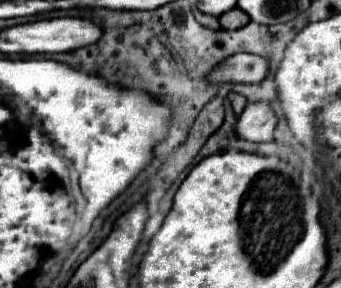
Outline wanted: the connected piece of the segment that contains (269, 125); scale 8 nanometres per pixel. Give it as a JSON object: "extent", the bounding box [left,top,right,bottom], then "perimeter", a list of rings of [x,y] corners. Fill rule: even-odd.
{"extent":[236,103,276,143],"perimeter":[[[250,103],[246,105],[244,113],[238,117],[236,135],[244,141],[252,143],[266,143],[274,139],[276,115],[266,103]]]}

